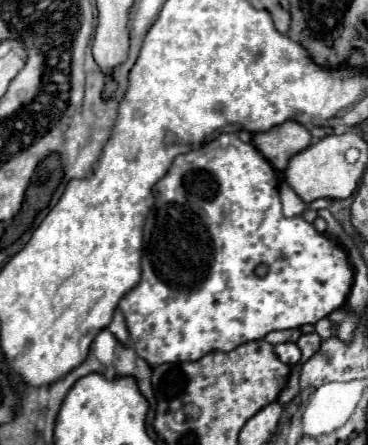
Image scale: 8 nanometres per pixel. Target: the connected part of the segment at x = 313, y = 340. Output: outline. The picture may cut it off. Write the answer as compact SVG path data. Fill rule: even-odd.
M307 333L307 335L301 335L297 339L297 345L299 345L301 353L303 353L301 363L305 363L309 357L313 357L313 353L317 353L317 349L321 345L321 337L317 333Z

